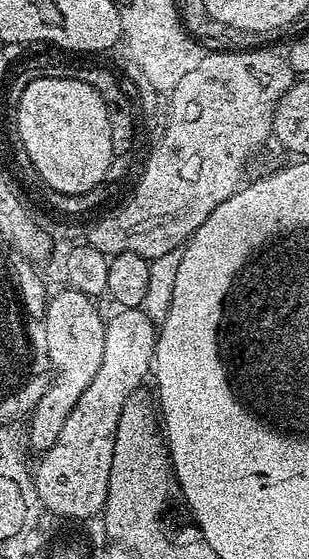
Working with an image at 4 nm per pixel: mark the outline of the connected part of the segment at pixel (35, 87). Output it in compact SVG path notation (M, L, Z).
M75 79L34 80L21 93L17 125L34 174L39 174L50 190L84 194L104 182L113 156L109 117L90 85Z

